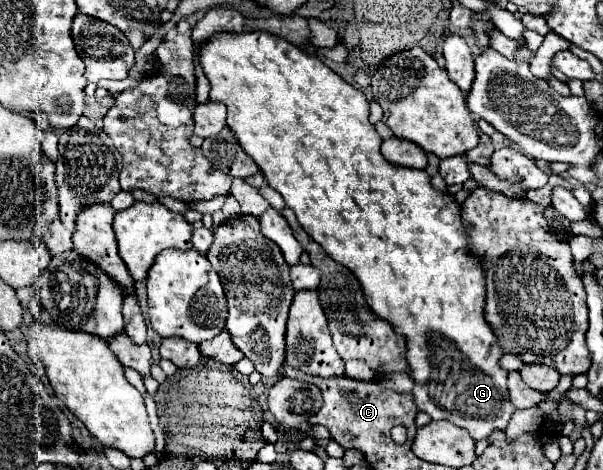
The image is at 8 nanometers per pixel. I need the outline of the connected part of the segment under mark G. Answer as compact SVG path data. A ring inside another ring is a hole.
M259 30L257 32L241 32L241 34L217 32L197 48L197 58L199 58L199 64L211 84L211 94L209 94L211 100L227 106L227 126L233 130L233 134L237 136L237 140L239 140L241 148L247 152L247 156L251 156L257 162L267 184L283 196L285 204L295 212L303 230L315 242L319 242L321 248L337 264L343 264L343 266L351 268L351 272L355 272L355 276L363 284L363 294L367 296L367 302L371 304L371 308L379 316L383 316L383 320L387 320L389 324L399 328L399 332L403 332L403 336L407 336L407 344L409 344L407 360L413 370L411 372L411 378L415 380L413 400L415 400L417 408L421 412L429 414L431 420L449 420L451 424L467 428L469 434L473 436L473 440L481 440L481 438L489 436L493 430L505 430L515 408L511 406L509 396L507 396L507 384L505 384L507 370L503 370L497 364L503 350L499 348L495 334L491 332L487 320L483 318L483 310L485 310L483 268L479 266L477 260L469 258L469 240L463 236L463 230L461 230L459 204L453 202L453 198L449 194L437 192L431 186L431 176L425 170L401 168L401 166L395 166L383 158L383 154L379 152L379 146L383 140L375 132L373 124L369 122L369 102L367 102L365 94L357 88L353 88L351 84L347 84L339 74L335 74L331 68L327 68L317 56L309 54L305 48L291 44L281 36L275 36L269 32L259 32Z

